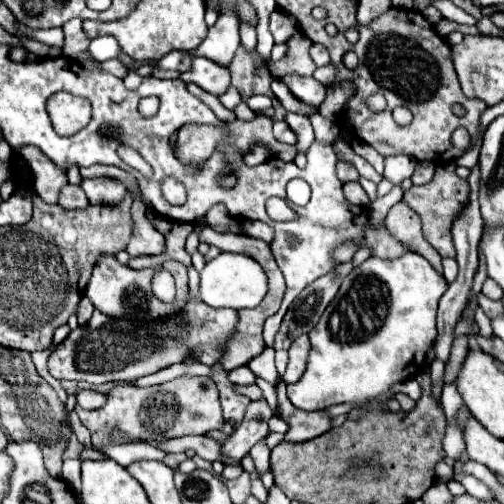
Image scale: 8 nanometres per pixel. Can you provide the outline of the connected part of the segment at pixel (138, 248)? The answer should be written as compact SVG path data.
M134 197L132 203L132 217L134 217L134 237L130 239L126 251L130 257L144 257L144 255L160 255L166 251L166 239L160 231L156 231L146 219L144 203Z

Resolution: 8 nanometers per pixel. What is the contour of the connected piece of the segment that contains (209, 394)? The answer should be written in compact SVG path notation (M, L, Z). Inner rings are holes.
M178 377L162 385L152 387L132 387L118 385L108 393L108 401L98 411L86 411L80 405L74 409L80 421L92 433L92 445L112 443L112 431L120 431L130 441L160 441L184 435L204 435L212 429L224 427L222 407L218 401L216 383L210 377Z

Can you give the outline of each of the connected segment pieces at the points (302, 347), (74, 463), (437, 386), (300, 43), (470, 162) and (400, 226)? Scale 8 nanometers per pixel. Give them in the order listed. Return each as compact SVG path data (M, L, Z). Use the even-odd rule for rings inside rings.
M300 335L292 341L292 347L288 351L290 355L290 361L288 361L288 367L286 367L286 373L284 373L284 381L286 383L296 383L304 369L306 369L306 363L308 363L308 355L310 355L310 339L308 335Z
M68 459L68 461L64 461L62 479L68 483L68 487L72 491L80 491L80 487L82 487L82 479L80 479L82 471L80 471L80 467L82 467L80 459Z
M432 361L432 395L440 399L442 395L442 383L444 383L444 365L442 361Z
M294 33L290 37L290 53L284 55L278 63L270 65L270 73L276 77L284 77L284 75L312 75L316 69L316 63L312 61L308 49L310 49L312 41L304 35L304 33Z
M482 137L478 139L478 145L476 145L476 147L470 147L460 159L456 159L456 165L468 167L468 169L476 167L476 163L478 163L478 153L480 153L480 143L482 143Z
M398 201L396 205L392 205L386 215L386 225L396 239L406 243L412 251L418 251L422 257L426 257L434 265L434 269L442 275L442 257L424 241L420 217L412 213L408 203Z

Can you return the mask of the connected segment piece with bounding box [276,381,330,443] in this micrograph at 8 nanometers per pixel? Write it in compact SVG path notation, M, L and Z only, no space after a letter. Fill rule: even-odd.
M282 381L276 385L278 409L276 415L288 423L288 431L284 433L284 441L288 443L300 443L310 441L318 437L320 433L326 433L330 429L330 417L324 411L302 411L296 409L288 397L286 397L287 384Z

